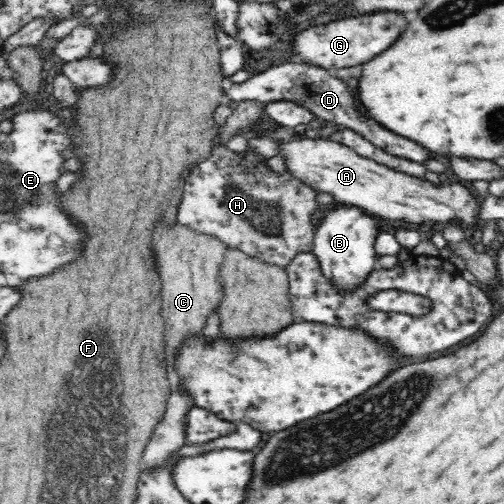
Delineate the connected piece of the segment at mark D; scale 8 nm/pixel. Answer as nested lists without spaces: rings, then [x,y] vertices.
[[[292,61],[284,62],[280,66],[268,67],[268,69],[253,75],[247,82],[228,84],[226,95],[228,100],[234,101],[296,102],[296,105],[310,111],[317,123],[335,125],[337,129],[357,132],[366,141],[386,150],[389,154],[422,164],[423,161],[430,159],[430,154],[424,148],[410,142],[408,138],[394,134],[386,126],[378,124],[374,118],[363,114],[358,101],[344,82],[334,78],[331,72],[318,66]]]

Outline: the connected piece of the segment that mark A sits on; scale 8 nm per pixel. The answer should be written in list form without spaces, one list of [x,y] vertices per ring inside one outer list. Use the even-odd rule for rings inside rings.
[[[267,117],[259,122],[251,123],[250,126],[244,127],[246,132],[255,134],[257,138],[270,138],[278,145],[278,155],[284,160],[285,172],[289,172],[291,176],[303,182],[316,192],[326,192],[330,194],[333,200],[344,205],[356,205],[366,209],[370,214],[377,215],[389,220],[403,220],[414,224],[428,224],[429,222],[449,222],[455,220],[460,223],[462,227],[470,226],[476,223],[478,219],[478,212],[480,212],[481,200],[472,197],[466,187],[459,185],[458,182],[453,185],[434,187],[432,183],[426,179],[414,178],[403,172],[392,170],[387,166],[382,166],[368,158],[363,158],[354,150],[328,141],[320,137],[318,140],[311,140],[308,137],[301,137],[300,130],[290,130],[286,127],[274,126]]]

